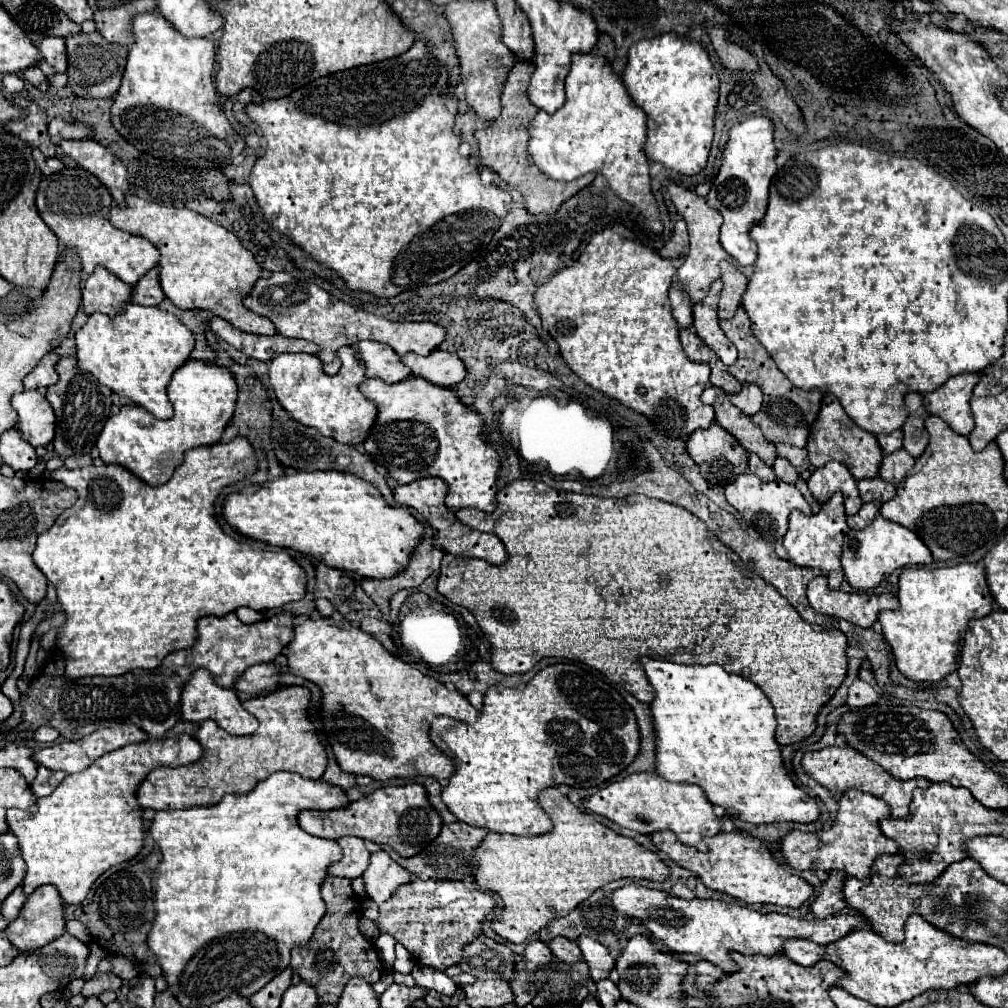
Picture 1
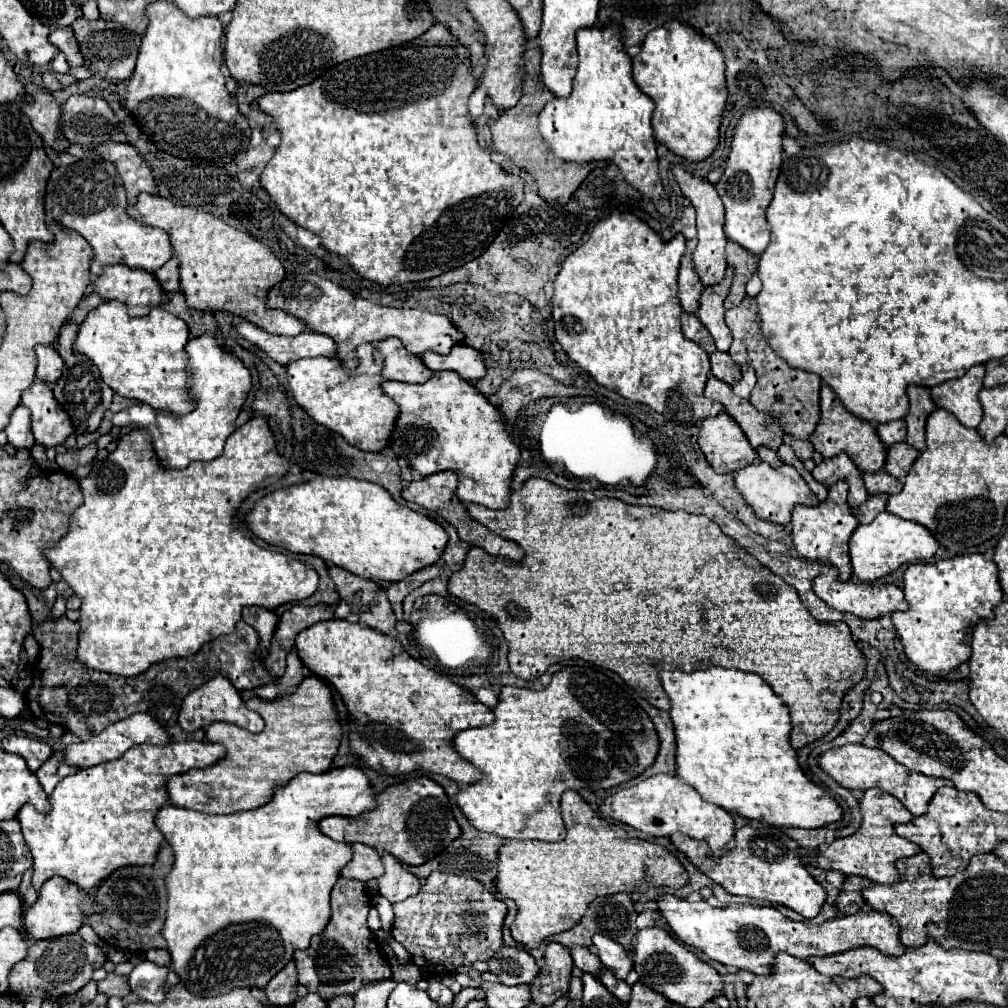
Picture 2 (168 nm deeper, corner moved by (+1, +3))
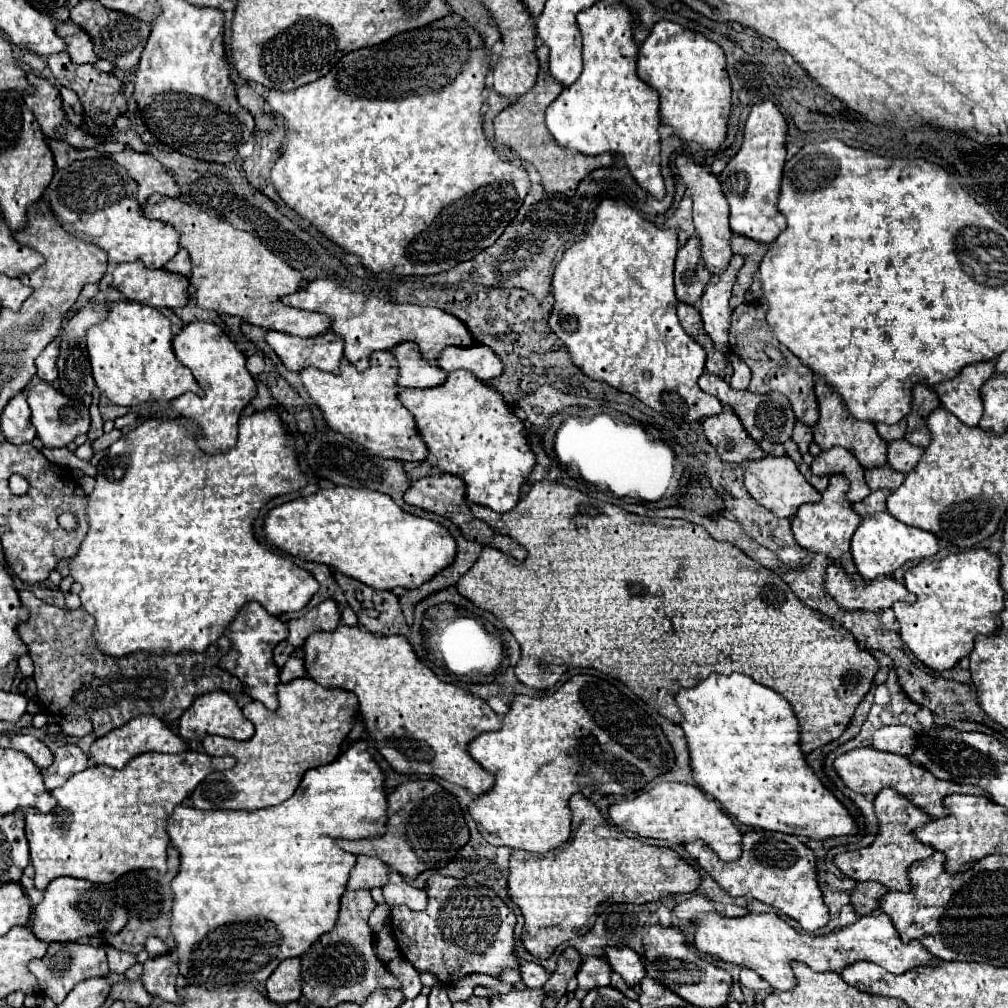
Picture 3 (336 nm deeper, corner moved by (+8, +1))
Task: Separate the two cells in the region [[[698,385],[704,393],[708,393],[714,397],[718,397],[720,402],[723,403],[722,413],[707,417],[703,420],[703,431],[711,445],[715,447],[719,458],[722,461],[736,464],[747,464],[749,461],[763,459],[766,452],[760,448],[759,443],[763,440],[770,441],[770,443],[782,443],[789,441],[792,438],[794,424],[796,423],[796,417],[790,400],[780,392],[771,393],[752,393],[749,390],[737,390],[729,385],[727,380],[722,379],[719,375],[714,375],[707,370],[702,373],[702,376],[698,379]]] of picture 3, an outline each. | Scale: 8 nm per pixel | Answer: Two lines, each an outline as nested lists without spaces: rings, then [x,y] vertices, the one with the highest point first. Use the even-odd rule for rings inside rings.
[[[705,370],[698,379],[698,385],[704,393],[718,397],[721,403],[730,405],[736,415],[738,415],[748,435],[750,435],[751,439],[754,439],[756,443],[766,440],[770,441],[770,443],[784,444],[792,438],[796,417],[792,410],[790,400],[782,393],[771,392],[761,394],[752,393],[749,390],[737,390],[732,388],[727,380],[707,370]]]
[[[723,404],[722,413],[707,417],[702,422],[704,434],[722,461],[747,464],[766,455],[759,443],[748,435],[730,405]]]

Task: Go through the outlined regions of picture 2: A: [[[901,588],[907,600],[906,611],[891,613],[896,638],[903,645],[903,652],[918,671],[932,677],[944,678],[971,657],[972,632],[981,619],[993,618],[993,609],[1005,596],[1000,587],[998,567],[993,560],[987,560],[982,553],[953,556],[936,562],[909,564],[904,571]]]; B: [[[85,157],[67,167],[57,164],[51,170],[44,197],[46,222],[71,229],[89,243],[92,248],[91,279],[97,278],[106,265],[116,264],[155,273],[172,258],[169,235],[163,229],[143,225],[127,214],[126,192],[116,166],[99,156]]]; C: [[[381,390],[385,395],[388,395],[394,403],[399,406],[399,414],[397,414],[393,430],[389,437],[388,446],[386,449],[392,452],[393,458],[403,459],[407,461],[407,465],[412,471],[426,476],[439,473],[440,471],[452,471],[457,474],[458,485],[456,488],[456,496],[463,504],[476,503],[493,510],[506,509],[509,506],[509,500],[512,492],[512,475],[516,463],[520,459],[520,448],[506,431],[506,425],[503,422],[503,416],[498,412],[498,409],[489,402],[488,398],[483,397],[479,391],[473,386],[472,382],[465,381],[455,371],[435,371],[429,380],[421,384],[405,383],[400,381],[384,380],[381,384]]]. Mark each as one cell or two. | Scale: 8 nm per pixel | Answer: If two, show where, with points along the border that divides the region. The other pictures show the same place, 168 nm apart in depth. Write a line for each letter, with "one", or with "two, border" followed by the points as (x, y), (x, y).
A: one
B: one
C: one

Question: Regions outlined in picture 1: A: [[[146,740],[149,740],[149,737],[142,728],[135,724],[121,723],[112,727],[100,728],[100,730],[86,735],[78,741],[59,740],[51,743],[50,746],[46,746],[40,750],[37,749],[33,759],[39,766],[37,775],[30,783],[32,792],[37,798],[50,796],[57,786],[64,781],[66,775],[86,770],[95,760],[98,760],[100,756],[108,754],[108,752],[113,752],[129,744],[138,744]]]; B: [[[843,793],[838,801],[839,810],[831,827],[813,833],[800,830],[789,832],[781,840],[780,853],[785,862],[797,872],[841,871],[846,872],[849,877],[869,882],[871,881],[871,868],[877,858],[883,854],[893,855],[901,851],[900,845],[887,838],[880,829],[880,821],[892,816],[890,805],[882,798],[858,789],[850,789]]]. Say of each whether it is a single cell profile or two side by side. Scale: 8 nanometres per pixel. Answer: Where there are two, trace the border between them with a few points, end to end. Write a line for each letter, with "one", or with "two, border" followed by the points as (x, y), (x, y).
A: two, border (39, 765), (45, 765), (49, 769), (62, 770), (66, 774)
B: one

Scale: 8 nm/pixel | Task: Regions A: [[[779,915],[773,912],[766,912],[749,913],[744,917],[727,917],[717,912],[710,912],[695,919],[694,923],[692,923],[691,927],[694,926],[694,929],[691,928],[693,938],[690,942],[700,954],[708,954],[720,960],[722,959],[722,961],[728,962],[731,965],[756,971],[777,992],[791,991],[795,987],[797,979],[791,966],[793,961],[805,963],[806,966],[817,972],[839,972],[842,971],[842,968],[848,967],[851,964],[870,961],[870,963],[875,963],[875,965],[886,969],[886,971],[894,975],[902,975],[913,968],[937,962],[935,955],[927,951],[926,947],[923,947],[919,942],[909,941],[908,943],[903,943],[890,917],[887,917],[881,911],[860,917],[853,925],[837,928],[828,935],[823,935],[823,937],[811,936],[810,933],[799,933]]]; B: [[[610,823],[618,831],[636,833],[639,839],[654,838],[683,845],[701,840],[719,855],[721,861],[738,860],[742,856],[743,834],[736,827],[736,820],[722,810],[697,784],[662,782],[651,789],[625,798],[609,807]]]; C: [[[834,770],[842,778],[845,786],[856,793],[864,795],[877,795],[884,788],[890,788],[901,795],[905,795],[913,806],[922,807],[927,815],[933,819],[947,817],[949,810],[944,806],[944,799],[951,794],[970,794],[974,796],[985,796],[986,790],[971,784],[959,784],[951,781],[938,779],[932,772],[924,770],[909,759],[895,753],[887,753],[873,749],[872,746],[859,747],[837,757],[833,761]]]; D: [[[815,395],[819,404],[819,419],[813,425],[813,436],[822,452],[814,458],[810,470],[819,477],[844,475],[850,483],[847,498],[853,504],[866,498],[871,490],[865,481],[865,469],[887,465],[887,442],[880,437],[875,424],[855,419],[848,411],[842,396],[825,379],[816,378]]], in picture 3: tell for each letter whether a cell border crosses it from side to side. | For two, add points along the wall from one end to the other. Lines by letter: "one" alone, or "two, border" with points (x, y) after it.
A: one
B: one
C: one
D: two, border (822, 451), (831, 446), (841, 445), (865, 468)

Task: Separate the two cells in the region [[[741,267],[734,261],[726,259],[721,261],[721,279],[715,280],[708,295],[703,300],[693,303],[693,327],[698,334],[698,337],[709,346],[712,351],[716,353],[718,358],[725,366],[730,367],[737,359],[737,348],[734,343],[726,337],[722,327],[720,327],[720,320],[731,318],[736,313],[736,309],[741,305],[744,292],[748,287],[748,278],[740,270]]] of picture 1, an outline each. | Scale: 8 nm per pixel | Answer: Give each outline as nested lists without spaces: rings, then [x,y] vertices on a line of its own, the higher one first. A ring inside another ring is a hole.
[[[730,259],[721,261],[720,269],[723,287],[718,304],[719,320],[734,316],[736,309],[742,303],[743,294],[746,292],[749,281],[740,268]]]
[[[715,280],[708,295],[693,303],[693,327],[698,337],[716,353],[725,366],[730,367],[737,359],[737,348],[719,324],[718,304],[722,287],[723,280]]]

